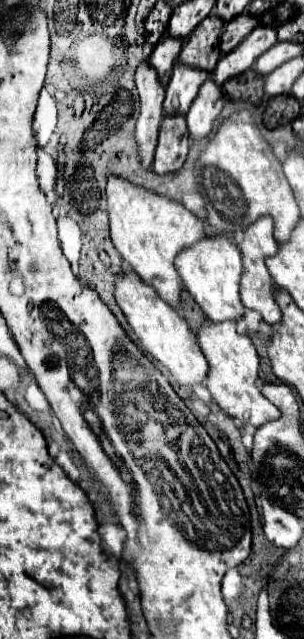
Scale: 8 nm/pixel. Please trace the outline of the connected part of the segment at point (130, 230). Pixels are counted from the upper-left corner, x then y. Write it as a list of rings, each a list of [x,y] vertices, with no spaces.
[[[118,177],[108,179],[106,195],[108,195],[108,213],[110,213],[110,235],[114,247],[120,251],[124,261],[130,263],[134,273],[144,283],[152,285],[170,307],[182,309],[180,293],[184,285],[174,267],[174,259],[182,249],[206,237],[202,219],[198,219],[184,205],[166,199],[162,195],[156,195],[154,191],[134,187],[132,183],[126,183],[124,179]]]

